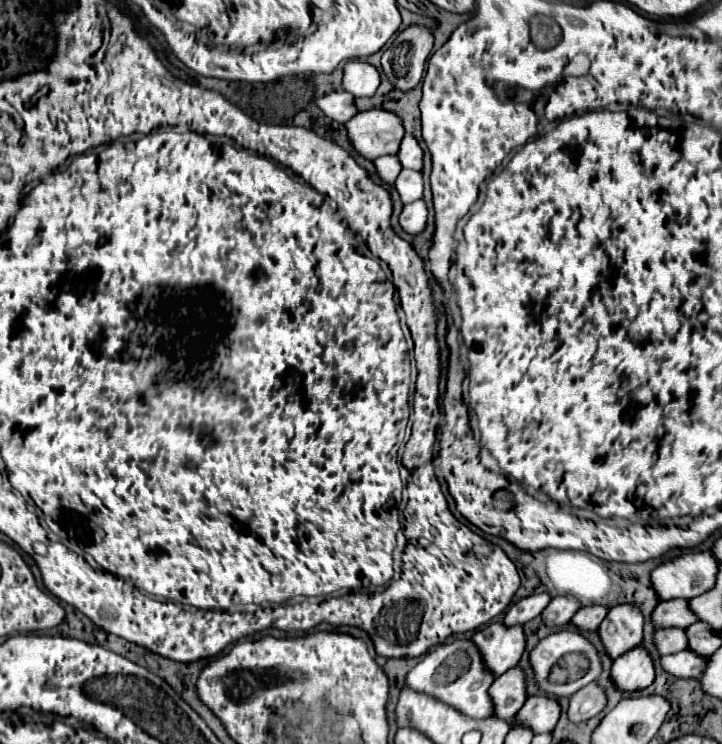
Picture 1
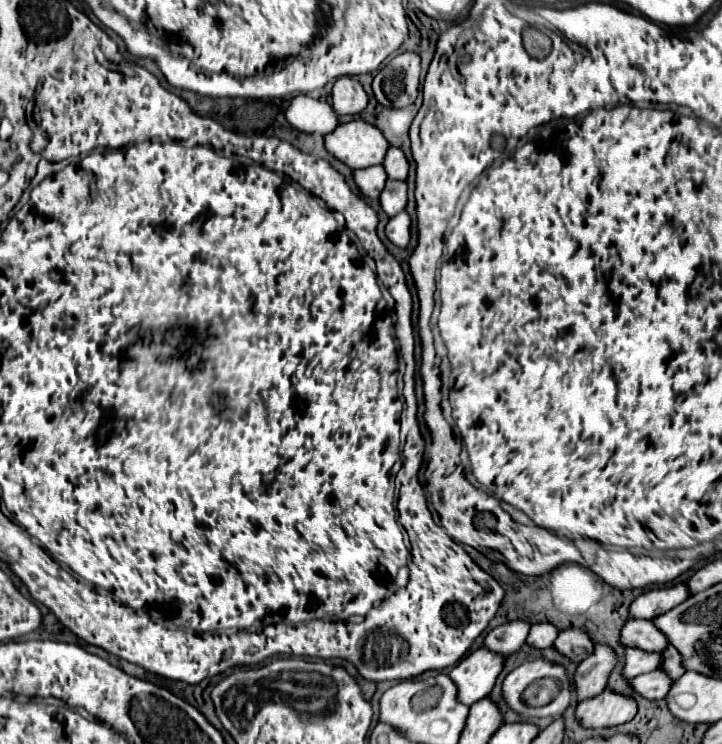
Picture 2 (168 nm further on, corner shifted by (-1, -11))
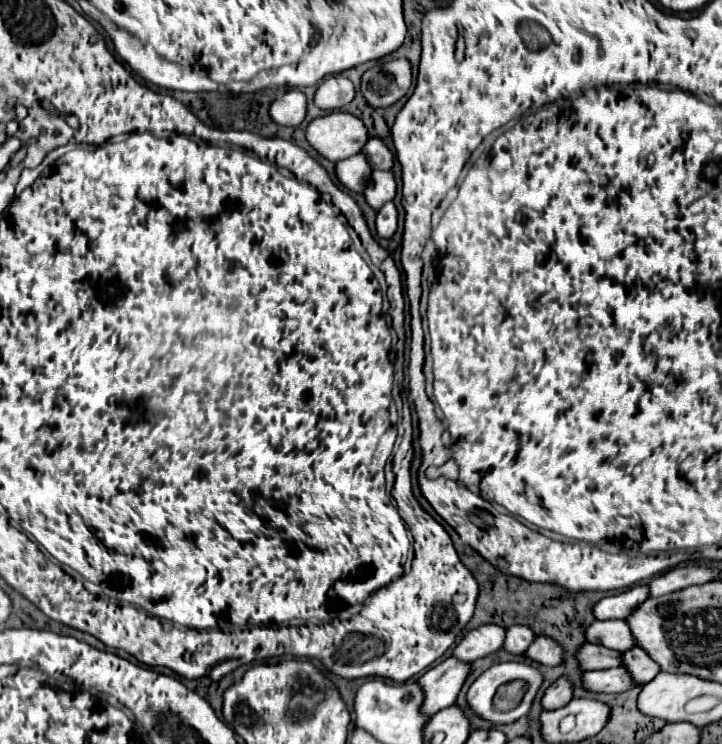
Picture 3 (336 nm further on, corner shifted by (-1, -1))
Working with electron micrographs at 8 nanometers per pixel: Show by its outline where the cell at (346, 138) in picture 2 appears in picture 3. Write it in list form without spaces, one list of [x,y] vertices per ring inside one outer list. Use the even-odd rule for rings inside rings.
[[[333,111],[313,119],[305,129],[305,137],[321,157],[337,163],[363,149],[367,143],[367,129],[355,115]]]

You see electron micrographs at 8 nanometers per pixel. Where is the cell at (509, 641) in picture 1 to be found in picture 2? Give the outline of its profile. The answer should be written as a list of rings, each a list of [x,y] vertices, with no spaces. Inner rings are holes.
[[[481,647],[463,657],[449,671],[449,677],[455,681],[459,689],[459,701],[471,705],[487,697],[493,691],[503,667],[505,657],[495,651],[487,651],[487,647]]]

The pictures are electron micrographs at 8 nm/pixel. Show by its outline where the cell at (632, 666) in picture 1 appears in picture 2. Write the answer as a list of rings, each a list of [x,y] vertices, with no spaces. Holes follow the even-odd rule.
[[[611,689],[581,701],[577,717],[585,727],[613,727],[633,719],[637,711],[637,699],[633,695],[621,695]]]

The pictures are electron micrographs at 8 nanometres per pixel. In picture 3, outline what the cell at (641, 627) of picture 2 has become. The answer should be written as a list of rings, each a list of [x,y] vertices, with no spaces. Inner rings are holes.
[[[593,621],[585,629],[585,641],[613,651],[627,651],[633,647],[633,637],[625,621]]]

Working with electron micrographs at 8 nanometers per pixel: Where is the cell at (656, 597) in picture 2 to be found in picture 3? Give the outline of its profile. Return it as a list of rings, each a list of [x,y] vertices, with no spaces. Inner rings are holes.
[[[635,585],[619,595],[609,595],[603,597],[599,603],[593,607],[593,615],[599,621],[607,619],[625,619],[635,611],[635,605],[643,603],[647,599],[647,587],[645,585]]]

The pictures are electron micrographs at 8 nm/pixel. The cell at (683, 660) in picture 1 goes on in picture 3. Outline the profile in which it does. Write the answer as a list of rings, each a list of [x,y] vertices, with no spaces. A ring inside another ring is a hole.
[[[623,667],[605,669],[605,671],[587,671],[581,677],[583,689],[593,693],[621,693],[635,687],[631,675]]]

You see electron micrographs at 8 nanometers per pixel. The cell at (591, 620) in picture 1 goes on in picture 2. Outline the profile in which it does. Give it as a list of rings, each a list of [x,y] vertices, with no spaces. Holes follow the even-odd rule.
[[[571,627],[559,633],[555,639],[555,649],[559,649],[563,655],[567,655],[573,661],[583,661],[593,651],[593,641],[585,629]]]

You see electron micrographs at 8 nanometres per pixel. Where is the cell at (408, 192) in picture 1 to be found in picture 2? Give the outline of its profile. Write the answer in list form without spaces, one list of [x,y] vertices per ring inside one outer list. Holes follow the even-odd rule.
[[[387,181],[387,187],[381,193],[383,211],[393,217],[407,207],[407,183],[405,181]]]

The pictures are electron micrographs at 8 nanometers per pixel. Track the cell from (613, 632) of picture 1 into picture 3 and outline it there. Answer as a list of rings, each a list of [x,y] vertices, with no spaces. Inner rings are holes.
[[[561,677],[551,687],[547,687],[545,695],[541,697],[541,707],[543,711],[553,711],[567,705],[571,699],[573,699],[573,685],[565,677]]]

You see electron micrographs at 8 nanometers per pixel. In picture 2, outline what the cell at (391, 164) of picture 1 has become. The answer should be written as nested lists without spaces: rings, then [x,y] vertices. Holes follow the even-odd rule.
[[[381,165],[359,169],[359,171],[355,171],[355,183],[359,185],[359,189],[363,191],[365,197],[377,199],[387,183],[387,173],[383,171]]]

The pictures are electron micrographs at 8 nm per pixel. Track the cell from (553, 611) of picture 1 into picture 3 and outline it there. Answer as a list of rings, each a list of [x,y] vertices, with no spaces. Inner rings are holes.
[[[511,625],[507,627],[507,637],[503,641],[503,651],[511,653],[511,655],[521,655],[531,641],[535,639],[535,633],[525,627],[525,625]]]

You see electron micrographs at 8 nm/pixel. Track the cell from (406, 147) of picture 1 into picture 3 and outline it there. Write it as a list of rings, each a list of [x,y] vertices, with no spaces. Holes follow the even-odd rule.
[[[367,139],[367,147],[363,147],[363,153],[367,157],[367,163],[371,165],[371,169],[385,169],[389,171],[393,167],[393,155],[391,151],[383,145],[381,139]]]

